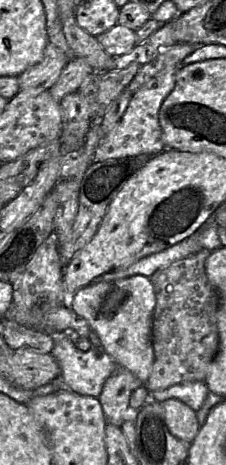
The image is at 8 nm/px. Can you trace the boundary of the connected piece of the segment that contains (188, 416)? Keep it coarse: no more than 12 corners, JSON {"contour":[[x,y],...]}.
{"contour":[[174,398],[162,406],[170,433],[191,444],[197,412]]}

